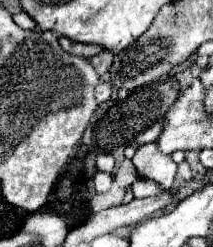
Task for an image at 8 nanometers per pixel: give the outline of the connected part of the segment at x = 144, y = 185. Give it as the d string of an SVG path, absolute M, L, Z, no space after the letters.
M137 178L137 180L131 184L131 192L133 192L133 198L145 198L145 196L157 194L157 192L159 192L159 186L153 184L151 180Z

